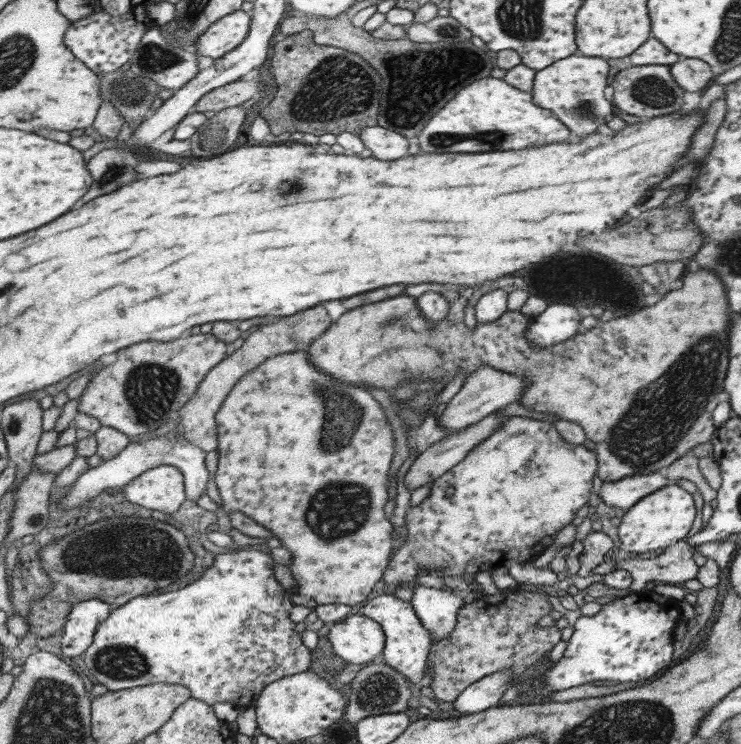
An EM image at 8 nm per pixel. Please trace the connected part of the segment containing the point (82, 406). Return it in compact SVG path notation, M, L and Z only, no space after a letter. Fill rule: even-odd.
M210 333L177 338L168 342L139 342L135 346L127 346L117 354L117 360L99 367L97 373L91 377L78 398L77 410L97 418L101 425L114 428L127 436L147 434L174 417L175 411L189 400L208 370L227 356L226 350L226 344L216 340Z

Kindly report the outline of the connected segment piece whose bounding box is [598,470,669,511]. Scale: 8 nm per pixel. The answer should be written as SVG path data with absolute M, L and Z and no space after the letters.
M657 470L651 474L635 474L616 482L603 481L598 494L605 506L614 506L627 511L643 496L668 484L662 470Z

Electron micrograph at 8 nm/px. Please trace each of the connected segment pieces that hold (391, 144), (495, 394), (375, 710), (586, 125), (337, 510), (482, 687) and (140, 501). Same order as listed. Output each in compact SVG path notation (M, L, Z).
M369 126L358 136L360 141L371 151L373 158L395 160L407 152L410 140L386 128Z
M479 365L462 382L461 388L447 402L445 409L438 417L438 423L442 429L449 433L464 429L466 426L481 420L487 413L503 408L509 402L518 402L526 386L523 377L517 377L513 373L506 373L487 365Z
M383 662L361 666L348 685L349 696L347 696L343 717L345 722L357 723L371 716L403 712L407 701L411 698L411 692L404 676Z
M575 53L552 62L544 69L534 71L530 91L533 104L551 111L569 131L579 138L585 138L591 132L597 132L595 128L606 123L615 114L613 104L603 97L607 73L607 62L599 57L586 57Z
M297 351L266 358L259 366L239 377L214 414L214 421L216 422L216 452L219 455L213 480L221 499L220 508L228 515L234 510L242 512L254 523L270 530L274 538L281 542L282 547L291 553L293 559L287 568L287 573L293 575L296 582L295 588L291 591L313 598L317 605L357 605L370 598L371 590L375 586L375 582L382 577L389 562L389 556L394 550L391 537L392 524L385 517L383 511L387 500L387 471L389 464L391 464L391 456L393 456L393 437L391 437L389 423L387 423L379 403L371 397L365 388L356 387L349 383L340 383L331 375L315 368L305 351Z
M508 669L488 674L465 687L452 701L452 710L465 717L494 707L512 683L512 672Z
M167 464L145 470L121 489L125 500L165 514L175 512L186 499L182 474Z

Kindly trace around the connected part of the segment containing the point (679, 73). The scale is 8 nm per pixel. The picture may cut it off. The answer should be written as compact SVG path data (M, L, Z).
M679 58L669 65L669 72L671 78L687 92L703 90L715 78L710 66L698 58Z

